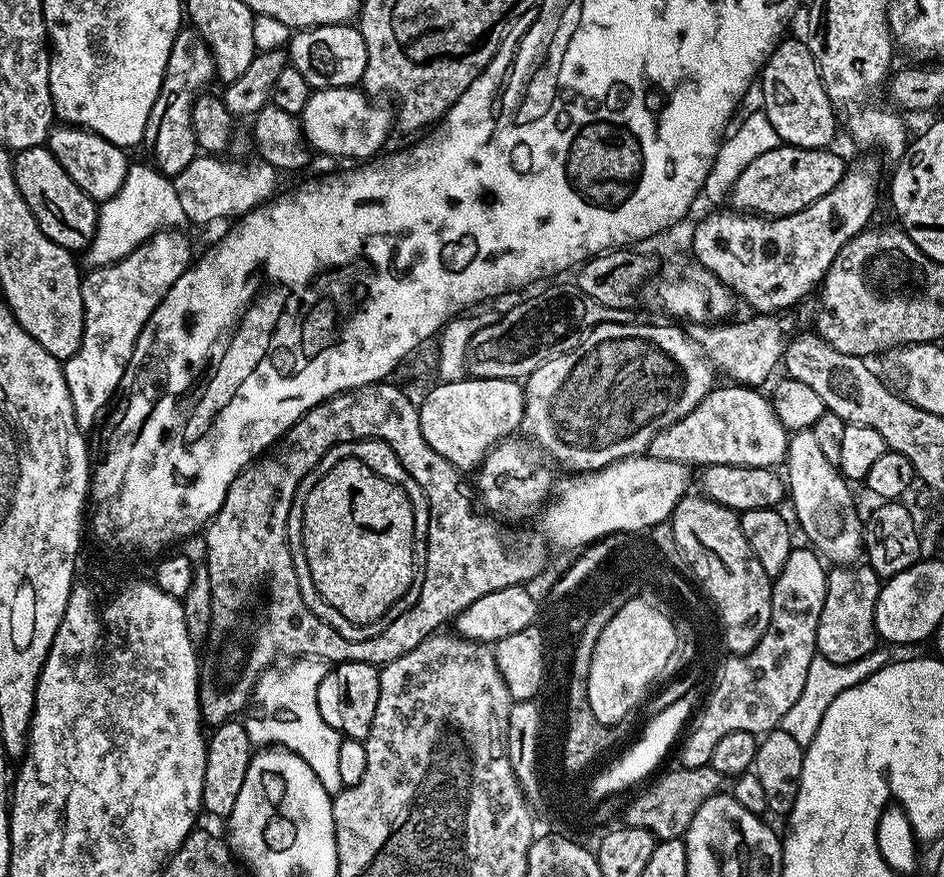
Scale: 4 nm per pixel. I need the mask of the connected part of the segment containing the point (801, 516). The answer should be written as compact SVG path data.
M811 428L793 431L789 435L788 453L785 456L784 476L788 498L798 520L797 527L802 528L808 541L831 565L855 564L863 557L863 519L852 502L851 485L839 472L837 465L825 458Z

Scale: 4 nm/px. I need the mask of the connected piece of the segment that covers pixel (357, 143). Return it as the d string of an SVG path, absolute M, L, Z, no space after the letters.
M356 86L313 91L298 116L304 139L317 153L325 152L328 156L353 156L356 162L375 157L387 142L388 131L394 128L394 116L372 100L375 99L370 98L369 93Z

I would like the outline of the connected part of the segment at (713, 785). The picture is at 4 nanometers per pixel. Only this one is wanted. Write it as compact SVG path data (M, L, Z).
M676 766L673 772L660 776L645 792L640 792L624 808L623 823L629 828L641 828L661 840L679 840L687 832L698 806L706 798L721 791L722 777L713 768L686 768Z

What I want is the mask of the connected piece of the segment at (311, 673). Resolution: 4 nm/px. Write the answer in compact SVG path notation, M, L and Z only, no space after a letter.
M296 658L285 668L273 666L263 672L251 694L242 722L253 746L279 746L298 754L314 770L318 782L330 794L344 787L338 770L340 733L327 724L318 710L318 686L330 671L329 665L315 658Z

